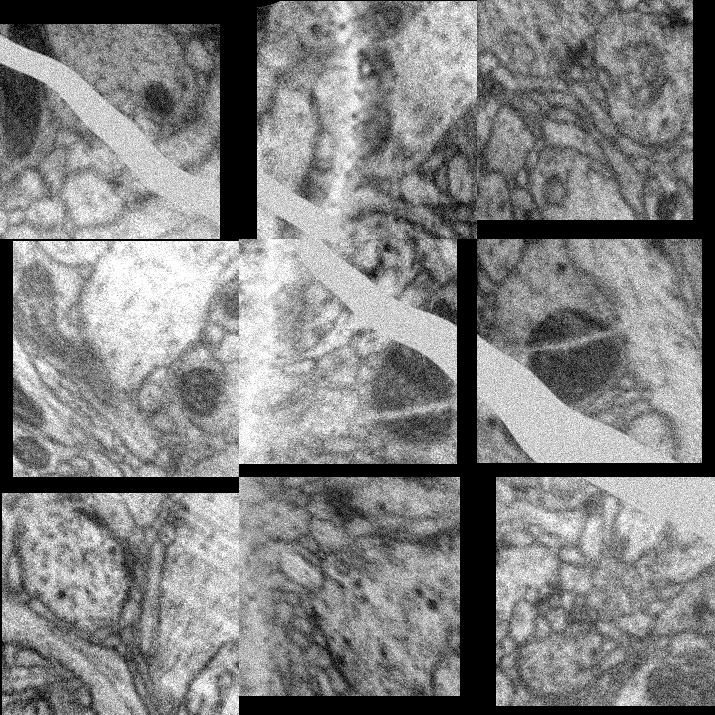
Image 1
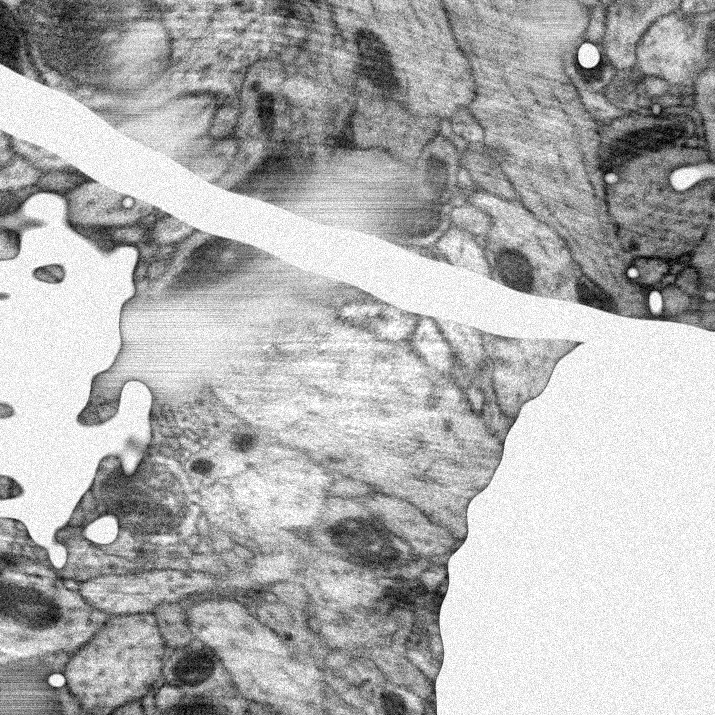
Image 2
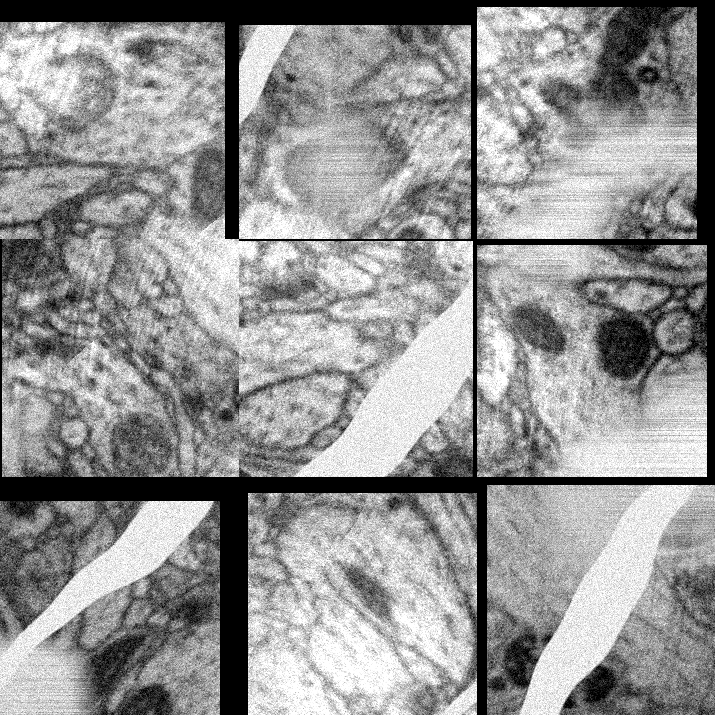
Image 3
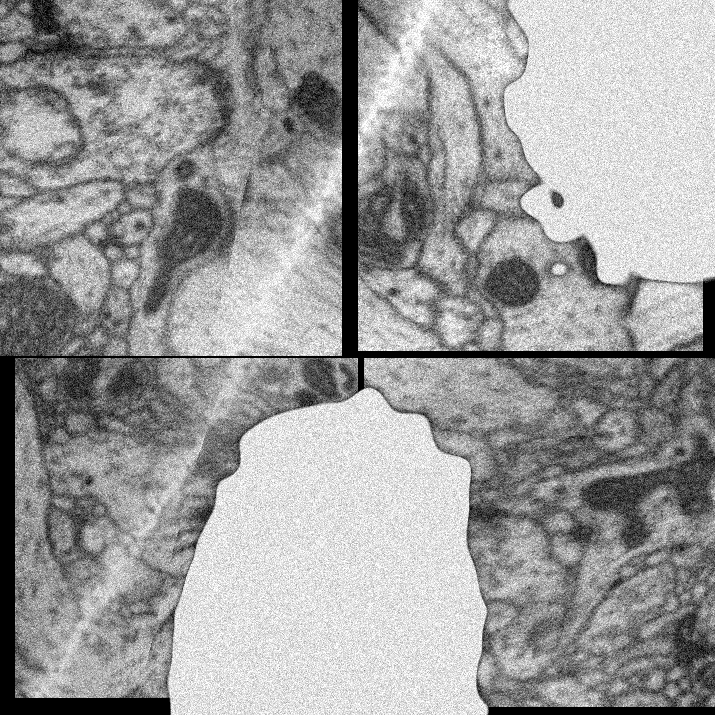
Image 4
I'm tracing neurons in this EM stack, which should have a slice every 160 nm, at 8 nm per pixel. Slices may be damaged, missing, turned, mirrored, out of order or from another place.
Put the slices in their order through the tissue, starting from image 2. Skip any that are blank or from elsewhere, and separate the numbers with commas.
2, 4, 3, 1

